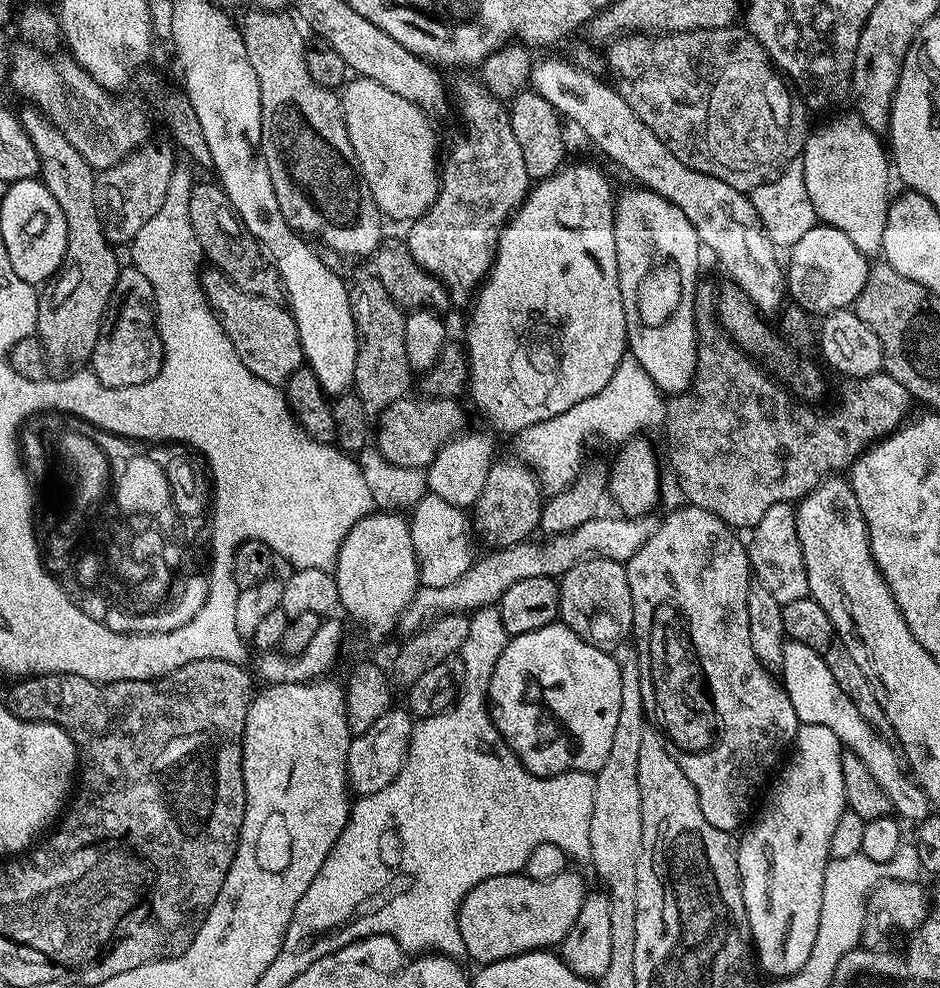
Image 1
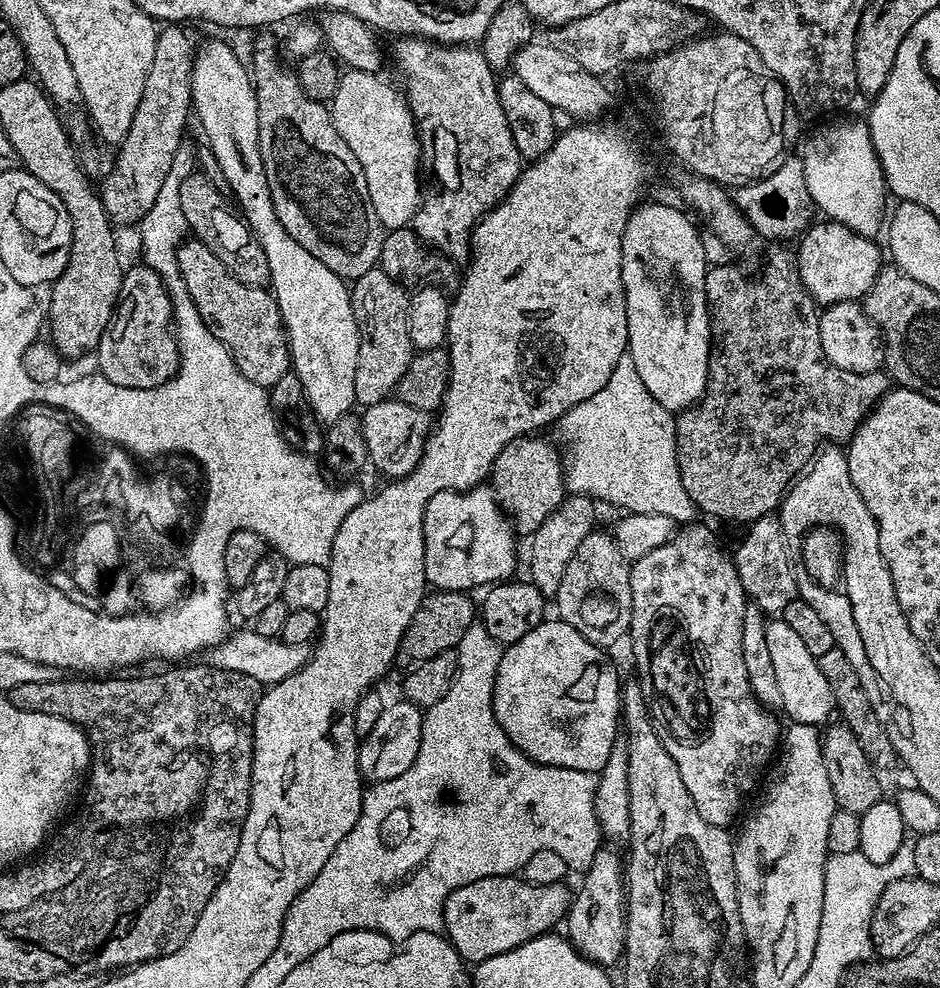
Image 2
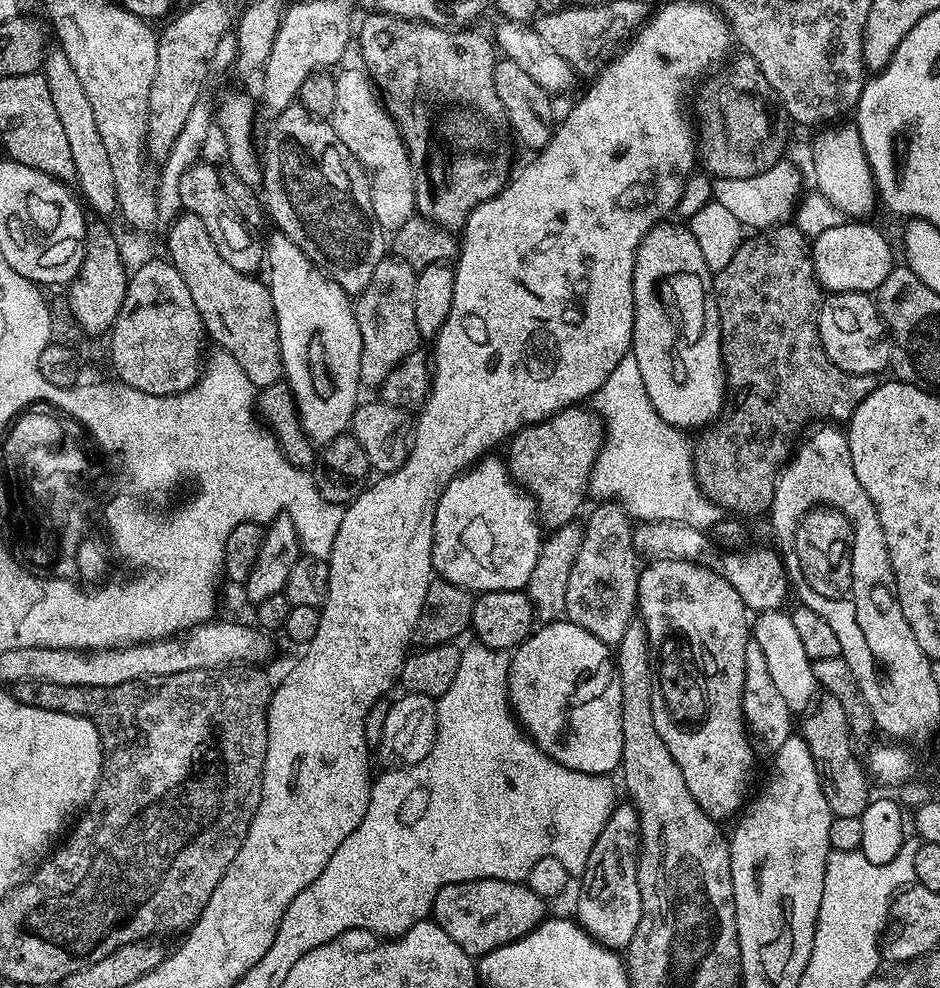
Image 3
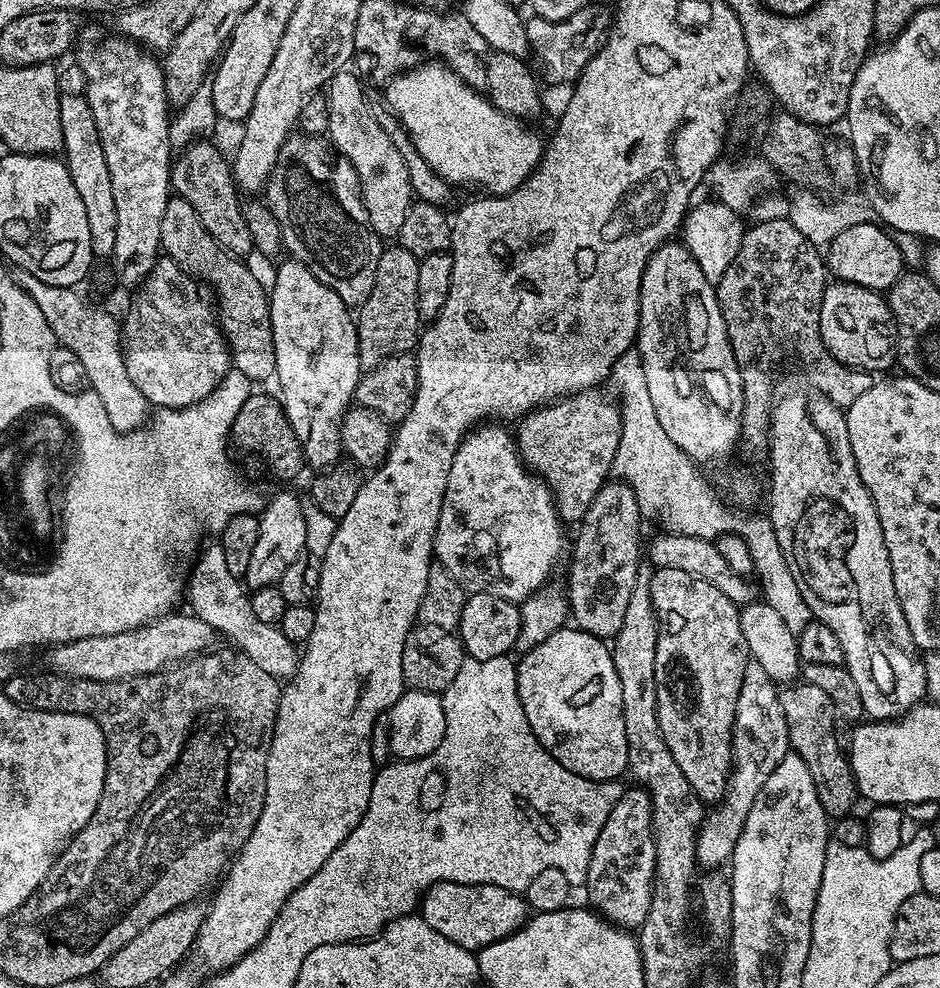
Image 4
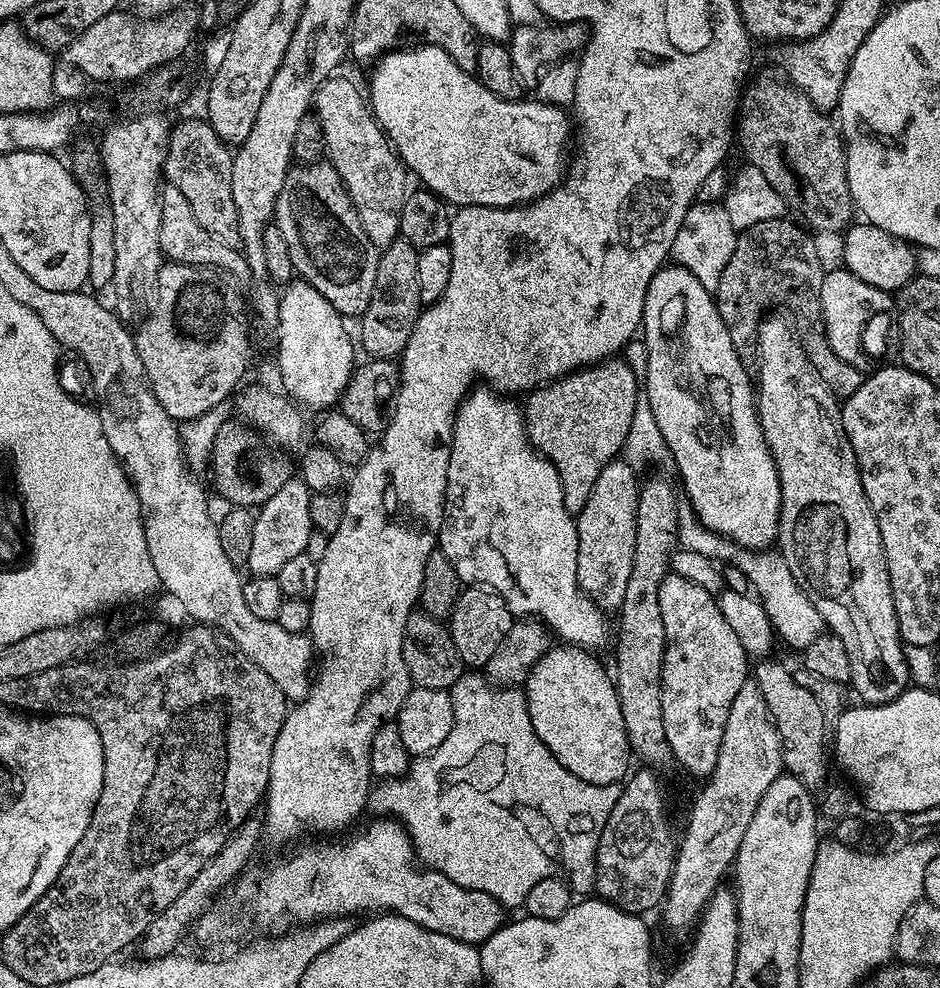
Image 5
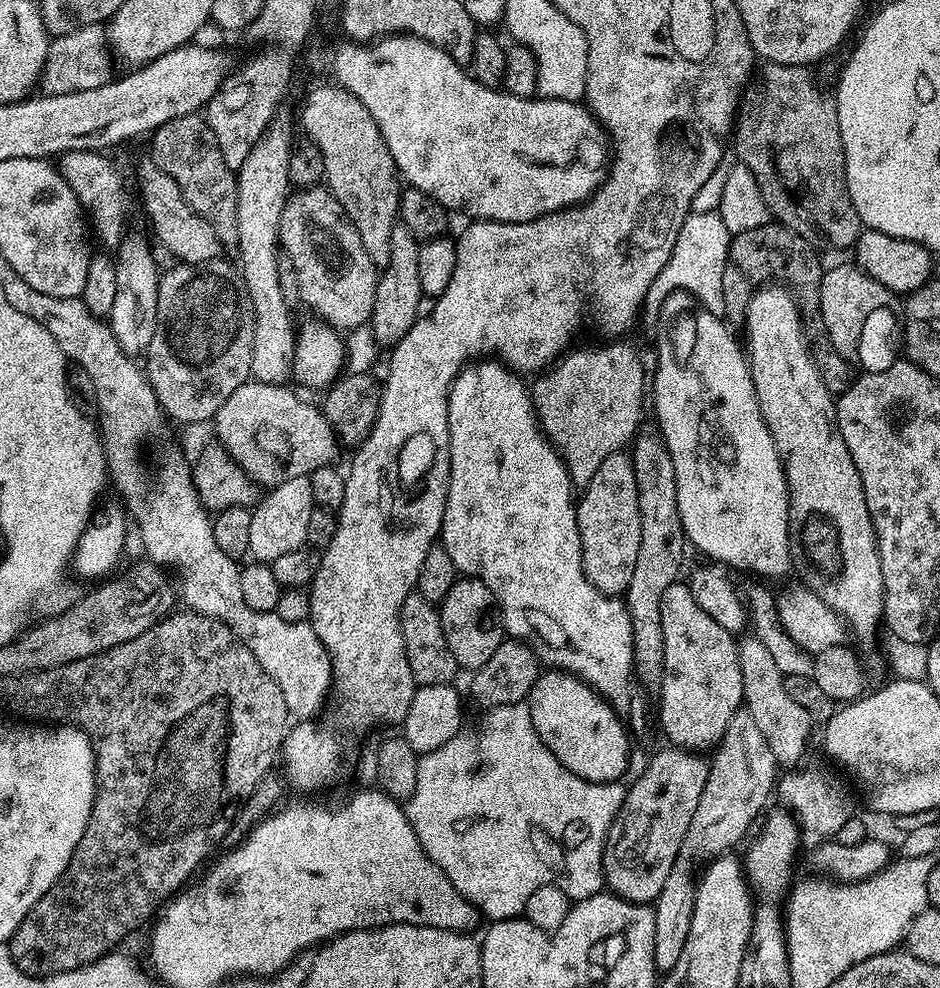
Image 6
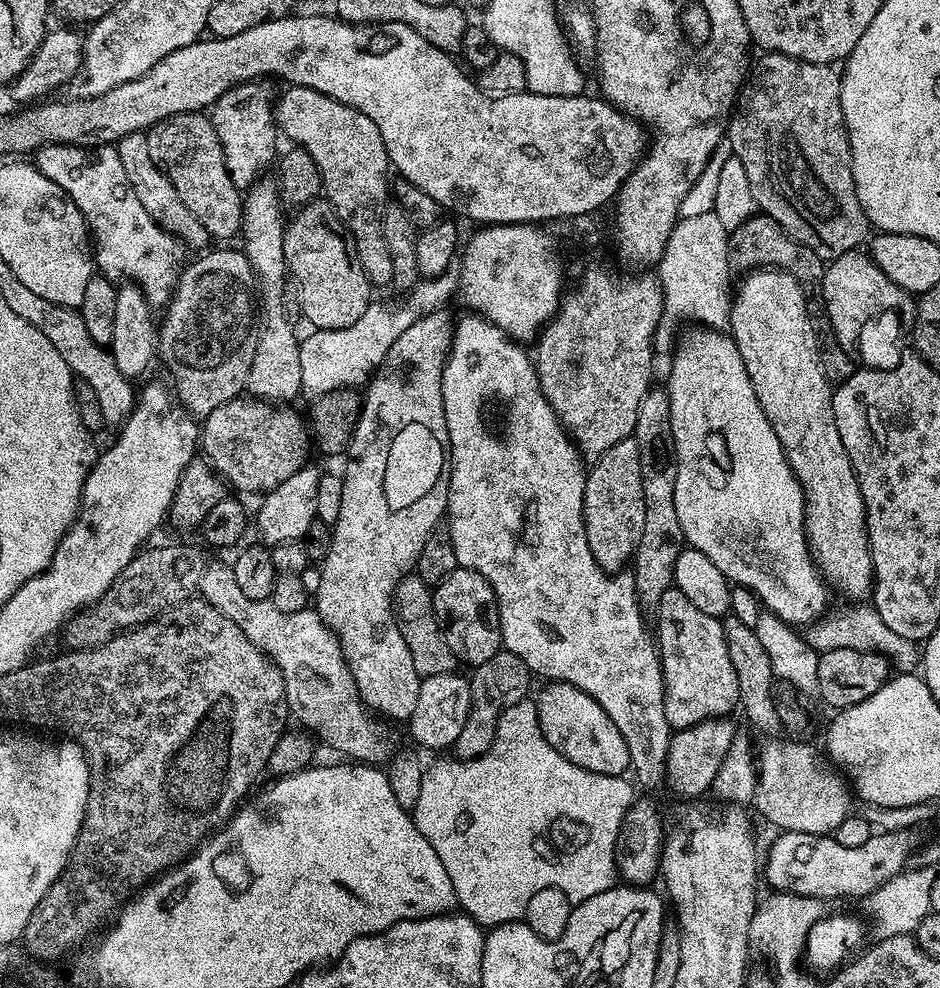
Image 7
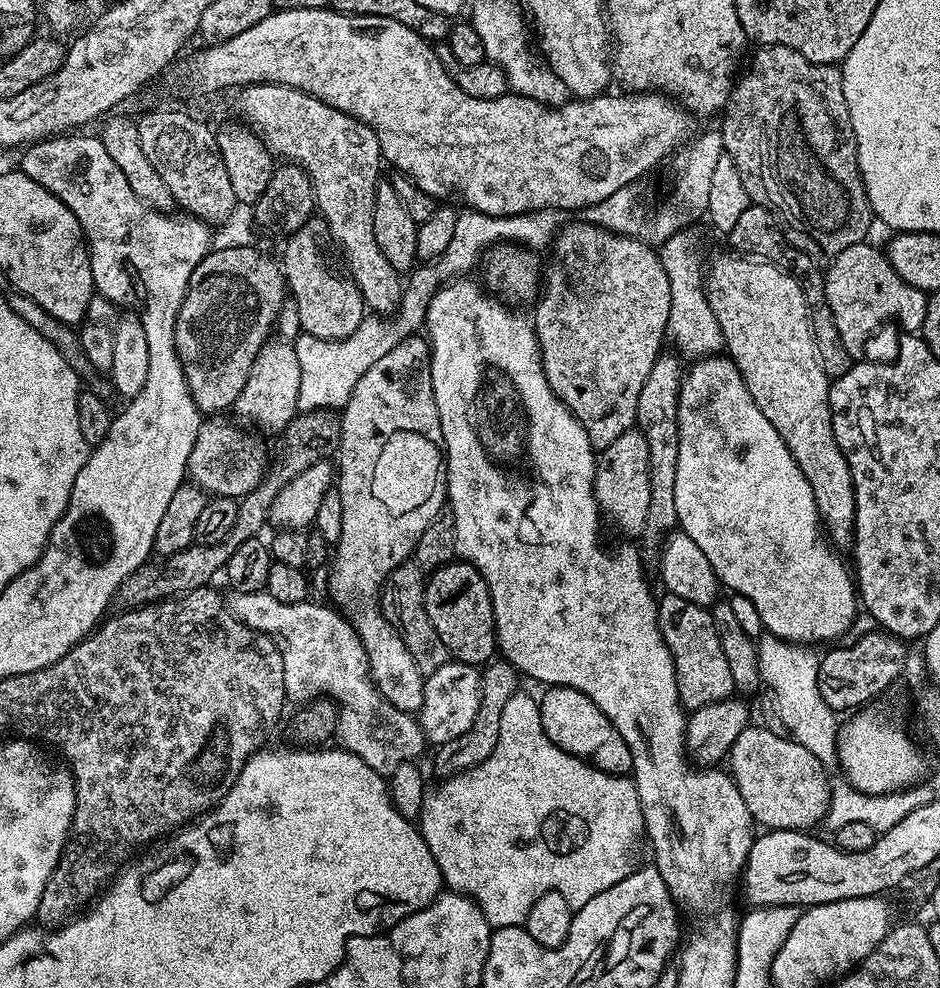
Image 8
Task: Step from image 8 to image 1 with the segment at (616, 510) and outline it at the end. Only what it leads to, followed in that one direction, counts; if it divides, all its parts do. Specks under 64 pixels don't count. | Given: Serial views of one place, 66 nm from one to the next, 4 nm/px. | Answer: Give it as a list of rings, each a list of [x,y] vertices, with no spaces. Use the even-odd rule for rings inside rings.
[[[589,555],[577,559],[568,572],[558,580],[560,586],[559,619],[574,634],[596,648],[615,649],[629,639],[632,630],[632,599],[628,569],[623,563],[604,556]]]

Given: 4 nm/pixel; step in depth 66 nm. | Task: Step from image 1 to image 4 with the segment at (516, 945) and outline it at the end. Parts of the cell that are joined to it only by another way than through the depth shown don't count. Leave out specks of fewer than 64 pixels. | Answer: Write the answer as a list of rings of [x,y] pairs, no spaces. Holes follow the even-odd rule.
[[[458,882],[433,884],[424,893],[418,905],[418,912],[428,923],[430,930],[438,930],[442,938],[450,938],[450,942],[462,946],[473,954],[514,934],[530,916],[528,901],[511,887],[502,884],[459,884]]]

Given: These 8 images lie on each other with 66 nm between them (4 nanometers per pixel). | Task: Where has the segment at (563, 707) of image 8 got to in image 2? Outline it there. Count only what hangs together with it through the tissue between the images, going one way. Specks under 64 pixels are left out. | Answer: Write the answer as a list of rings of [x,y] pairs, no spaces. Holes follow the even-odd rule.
[[[548,618],[530,630],[526,638],[518,638],[518,642],[504,648],[494,682],[492,709],[498,726],[502,726],[510,743],[534,762],[598,774],[602,766],[606,766],[610,750],[618,738],[618,721],[622,716],[621,691],[621,673],[609,660],[607,651],[578,634],[578,630],[566,621]]]

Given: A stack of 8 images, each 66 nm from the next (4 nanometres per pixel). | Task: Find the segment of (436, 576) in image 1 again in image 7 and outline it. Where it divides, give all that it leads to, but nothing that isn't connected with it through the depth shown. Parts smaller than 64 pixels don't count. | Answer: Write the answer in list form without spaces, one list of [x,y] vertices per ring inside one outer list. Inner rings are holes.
[[[467,314],[454,324],[452,333],[452,349],[448,352],[448,360],[444,363],[442,370],[442,406],[446,410],[446,430],[448,431],[448,459],[450,461],[446,469],[446,483],[448,485],[448,511],[446,513],[446,535],[452,541],[454,546],[454,554],[456,555],[456,563],[461,568],[469,568],[478,574],[482,574],[482,578],[486,578],[486,582],[490,582],[490,586],[496,595],[498,602],[498,614],[500,615],[500,639],[502,641],[503,651],[514,654],[518,658],[522,658],[522,662],[527,666],[529,673],[545,676],[543,679],[548,682],[559,682],[569,684],[570,686],[578,686],[578,690],[582,690],[586,694],[590,694],[590,698],[594,698],[594,702],[598,702],[598,706],[602,706],[602,710],[606,710],[606,714],[610,714],[610,722],[614,722],[614,726],[618,726],[618,730],[622,730],[622,738],[626,738],[626,750],[630,750],[630,762],[632,763],[631,771],[636,772],[635,779],[645,784],[648,788],[656,788],[666,780],[666,769],[664,763],[668,757],[668,747],[672,741],[673,729],[668,727],[666,714],[664,713],[664,668],[660,665],[660,654],[658,651],[657,641],[654,639],[653,633],[644,625],[645,609],[640,603],[636,587],[634,586],[634,578],[631,571],[625,570],[612,575],[603,572],[598,566],[598,562],[594,562],[594,554],[590,554],[590,542],[586,542],[586,526],[584,525],[584,477],[586,475],[586,464],[580,455],[579,448],[572,442],[571,436],[565,428],[560,425],[560,419],[554,414],[554,410],[540,389],[538,382],[538,374],[536,373],[536,365],[533,357],[523,352],[521,345],[513,340],[511,336],[506,335],[497,324],[492,324],[489,320],[484,319],[479,314]]]

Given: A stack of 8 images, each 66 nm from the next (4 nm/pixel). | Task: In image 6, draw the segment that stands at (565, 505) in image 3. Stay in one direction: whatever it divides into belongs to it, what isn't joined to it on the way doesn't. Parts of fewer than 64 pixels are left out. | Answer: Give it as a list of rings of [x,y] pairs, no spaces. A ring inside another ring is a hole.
[[[616,338],[597,348],[573,347],[565,351],[551,367],[541,371],[535,377],[536,385],[533,383],[530,388],[540,428],[567,466],[573,485],[580,490],[588,485],[590,478],[594,478],[594,473],[605,458],[610,458],[610,454],[615,452],[623,452],[631,445],[642,424],[640,415],[644,412],[644,404],[646,408],[644,364],[639,354],[624,342]]]

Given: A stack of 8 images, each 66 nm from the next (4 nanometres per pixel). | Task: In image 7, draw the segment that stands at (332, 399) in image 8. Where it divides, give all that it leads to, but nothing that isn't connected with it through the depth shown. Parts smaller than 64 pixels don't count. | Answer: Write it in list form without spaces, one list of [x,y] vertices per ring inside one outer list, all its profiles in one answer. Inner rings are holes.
[[[449,270],[440,276],[417,280],[407,289],[405,296],[408,297],[400,305],[379,302],[369,304],[366,314],[345,328],[309,331],[309,336],[305,335],[300,341],[301,389],[305,393],[309,392],[309,397],[312,398],[343,388],[359,389],[380,367],[386,354],[390,354],[390,346],[398,342],[404,331],[410,330],[410,326],[414,326],[414,322],[423,316],[441,311],[445,307],[444,303],[451,296],[457,295],[458,276],[454,273],[455,271]]]

